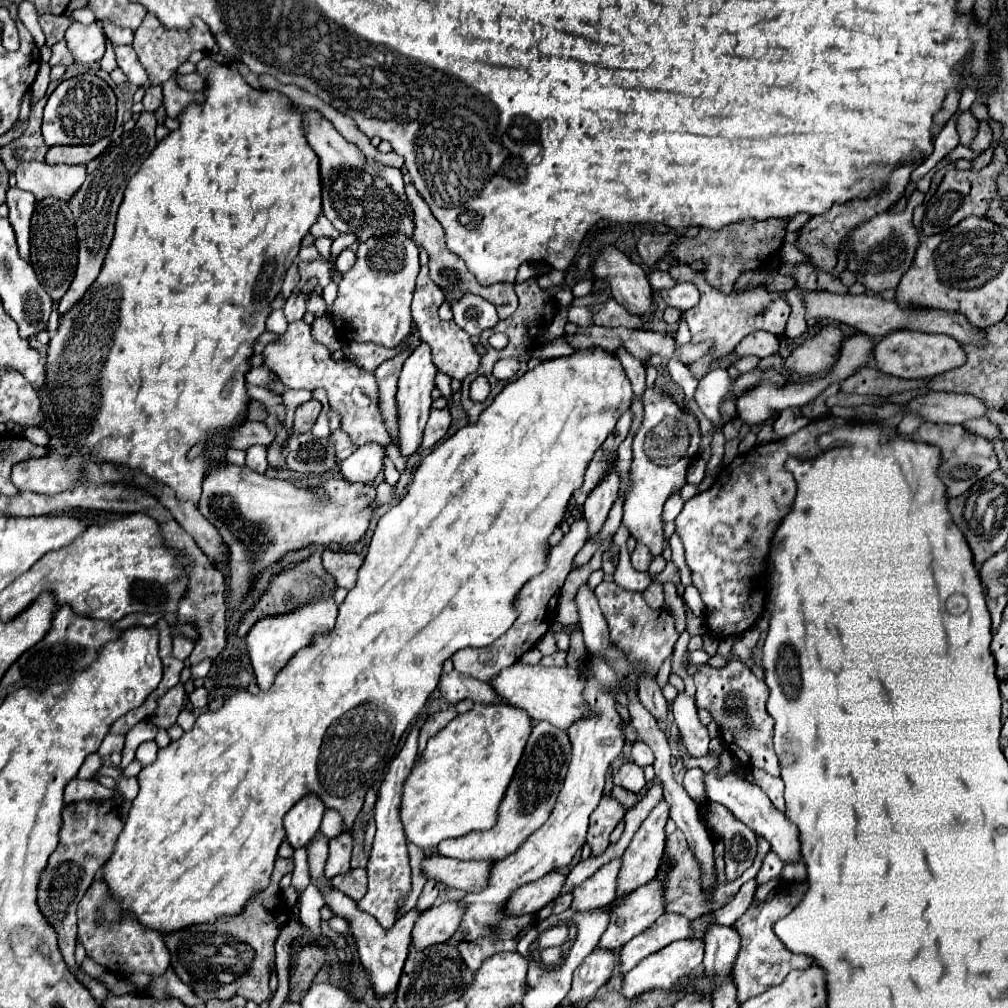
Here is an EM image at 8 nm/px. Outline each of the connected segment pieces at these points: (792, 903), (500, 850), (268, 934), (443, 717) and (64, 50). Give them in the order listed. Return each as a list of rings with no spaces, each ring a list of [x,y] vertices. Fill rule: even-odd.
[[[780,881],[762,903],[754,899],[752,907],[734,923],[734,929],[740,935],[740,951],[732,967],[732,979],[736,983],[738,1003],[764,993],[772,985],[780,985],[790,971],[808,969],[812,965],[812,959],[808,959],[806,955],[790,953],[774,933],[774,923],[782,919],[784,915],[788,915],[802,901],[802,895],[806,893],[806,889],[808,889],[806,883]]]
[[[548,721],[536,723],[512,777],[512,783],[508,785],[508,791],[504,793],[504,799],[500,803],[496,825],[488,831],[474,831],[460,839],[446,839],[438,845],[438,853],[458,861],[498,861],[512,855],[512,851],[518,851],[524,839],[528,839],[532,831],[540,829],[552,813],[570,763],[570,751],[572,747],[564,731],[552,727]]]
[[[276,859],[276,867],[274,867],[274,871],[272,871],[272,879],[270,879],[270,885],[268,885],[268,887],[266,887],[266,889],[264,889],[264,891],[260,891],[260,893],[258,893],[258,897],[256,897],[256,899],[252,899],[252,901],[250,901],[250,903],[248,903],[248,905],[246,905],[246,909],[244,909],[244,913],[240,913],[240,915],[234,915],[234,917],[222,917],[222,919],[218,919],[218,921],[216,921],[216,923],[214,923],[214,925],[194,925],[194,927],[188,927],[188,929],[182,929],[182,931],[176,931],[176,933],[170,933],[170,935],[168,935],[168,937],[164,937],[164,941],[166,941],[166,947],[168,947],[168,949],[170,949],[170,955],[172,955],[172,969],[174,969],[174,971],[176,971],[176,975],[178,975],[178,977],[180,977],[180,979],[182,979],[182,981],[184,981],[184,983],[186,983],[186,985],[190,985],[190,987],[192,987],[192,991],[194,991],[194,993],[196,993],[196,995],[198,995],[198,997],[200,997],[200,999],[202,999],[202,1001],[208,1001],[208,999],[232,999],[232,997],[236,997],[236,995],[242,995],[242,997],[246,997],[246,999],[252,999],[252,1001],[256,1001],[256,1003],[262,1003],[262,1001],[266,1001],[266,999],[272,999],[272,995],[274,995],[274,991],[272,991],[272,989],[270,989],[270,985],[268,985],[268,981],[270,981],[270,973],[272,973],[272,969],[274,969],[274,943],[276,943],[276,939],[278,939],[278,935],[280,935],[280,931],[282,931],[282,927],[284,927],[284,925],[286,925],[286,923],[288,923],[288,919],[290,919],[290,909],[288,909],[288,907],[286,907],[286,903],[284,903],[284,901],[282,901],[282,897],[280,897],[280,885],[278,885],[278,883],[280,883],[280,879],[282,879],[282,877],[284,877],[284,875],[286,875],[286,873],[290,873],[290,871],[292,871],[292,869],[294,869],[294,863],[292,863],[292,859]],[[222,939],[238,939],[238,941],[240,941],[240,943],[224,943],[224,941],[222,941]]]
[[[450,705],[446,711],[436,711],[436,713],[432,713],[430,717],[428,717],[428,721],[424,723],[424,727],[422,727],[422,731],[420,731],[420,741],[418,741],[418,749],[420,751],[424,751],[424,747],[426,747],[426,743],[428,743],[428,739],[430,737],[434,737],[448,721],[452,721],[454,717],[458,715],[458,709],[454,707],[454,705]]]
[[[66,41],[64,43],[56,43],[54,47],[52,47],[52,57],[50,57],[50,67],[54,67],[54,65],[72,65],[72,63],[76,63],[76,59],[72,59],[72,55],[70,55],[70,51],[68,51],[68,45],[66,45]]]

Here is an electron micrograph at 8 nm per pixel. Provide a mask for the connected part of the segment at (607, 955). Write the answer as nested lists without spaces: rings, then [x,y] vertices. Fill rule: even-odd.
[[[592,951],[592,955],[588,955],[588,959],[584,959],[584,963],[574,971],[574,981],[572,989],[566,995],[566,1005],[578,1005],[590,999],[602,985],[606,985],[616,965],[616,959],[616,951]]]

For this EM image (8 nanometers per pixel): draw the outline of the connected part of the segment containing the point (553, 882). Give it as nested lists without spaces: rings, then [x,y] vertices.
[[[552,871],[538,881],[522,885],[520,889],[514,891],[514,895],[506,905],[508,915],[538,913],[542,907],[546,907],[550,901],[554,901],[560,895],[564,883],[566,883],[566,875]]]

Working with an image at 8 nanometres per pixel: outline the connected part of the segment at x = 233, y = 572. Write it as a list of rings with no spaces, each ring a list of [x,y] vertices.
[[[224,463],[210,471],[204,479],[204,491],[198,503],[198,511],[218,529],[230,551],[230,609],[238,609],[254,579],[280,561],[286,553],[304,549],[308,545],[318,547],[342,547],[358,543],[370,527],[374,515],[372,503],[376,499],[375,487],[364,483],[346,483],[344,479],[326,479],[314,489],[298,487],[286,479],[260,475],[248,467]]]

